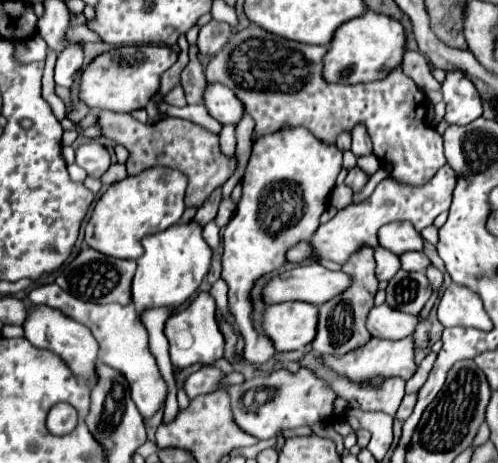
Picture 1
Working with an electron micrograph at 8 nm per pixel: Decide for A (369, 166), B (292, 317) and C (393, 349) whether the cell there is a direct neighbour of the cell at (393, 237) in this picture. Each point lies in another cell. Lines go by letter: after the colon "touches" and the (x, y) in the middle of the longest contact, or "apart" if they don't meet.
A: apart
B: apart
C: apart

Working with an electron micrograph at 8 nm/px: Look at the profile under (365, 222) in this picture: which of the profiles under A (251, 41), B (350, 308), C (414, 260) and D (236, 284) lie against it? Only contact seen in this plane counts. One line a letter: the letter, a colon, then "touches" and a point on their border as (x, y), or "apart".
A: touches (416, 186)
B: touches (358, 251)
C: apart
D: touches (315, 232)

